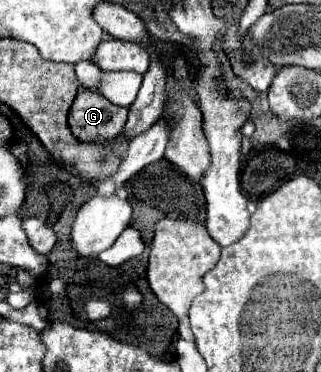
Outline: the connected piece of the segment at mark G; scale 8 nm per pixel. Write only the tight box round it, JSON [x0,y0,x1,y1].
[68,89,128,141]

